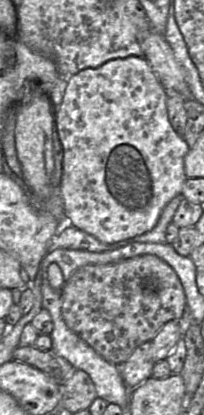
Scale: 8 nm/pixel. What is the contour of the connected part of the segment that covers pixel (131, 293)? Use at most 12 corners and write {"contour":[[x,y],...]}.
{"contour":[[151,254],[65,281],[68,328],[116,366],[180,320],[185,292]]}

